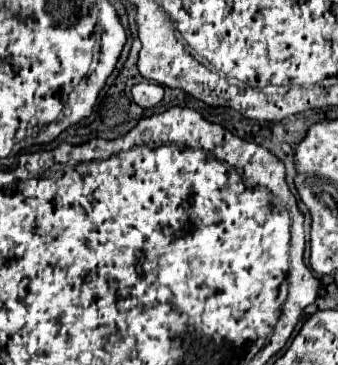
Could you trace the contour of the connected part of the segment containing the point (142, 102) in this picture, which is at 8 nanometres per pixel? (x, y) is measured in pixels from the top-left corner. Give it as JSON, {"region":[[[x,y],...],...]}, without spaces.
{"region":[[[140,82],[132,86],[132,98],[138,106],[142,108],[152,108],[156,106],[164,96],[164,88],[160,84],[152,84],[152,82]]]}

